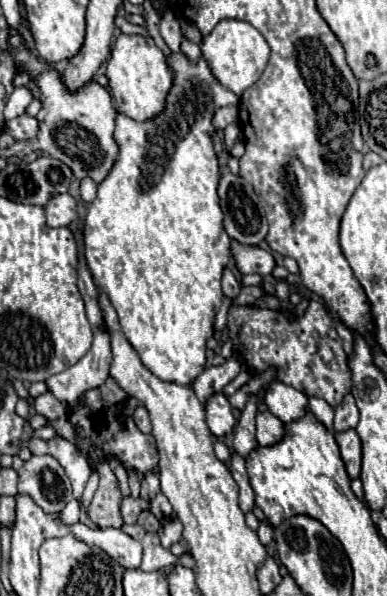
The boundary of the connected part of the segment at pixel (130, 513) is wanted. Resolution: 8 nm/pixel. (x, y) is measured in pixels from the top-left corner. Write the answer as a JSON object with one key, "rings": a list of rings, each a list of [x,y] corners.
{"rings":[[[132,495],[124,497],[122,499],[122,519],[124,519],[124,523],[136,523],[138,515],[142,511],[146,511],[148,507],[150,507],[150,503],[142,497],[132,497]]]}

